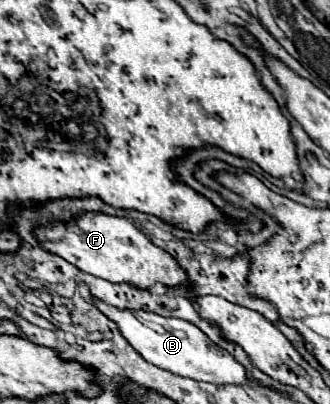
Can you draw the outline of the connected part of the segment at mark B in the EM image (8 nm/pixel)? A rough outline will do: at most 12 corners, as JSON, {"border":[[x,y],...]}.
{"border":[[94,305],[152,365],[216,385],[254,379],[196,325]]}

